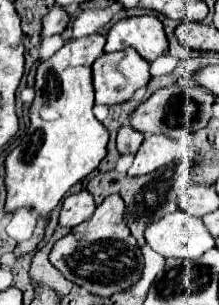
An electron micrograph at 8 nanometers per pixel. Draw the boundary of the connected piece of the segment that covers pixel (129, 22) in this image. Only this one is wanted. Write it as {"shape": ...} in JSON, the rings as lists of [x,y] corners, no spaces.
{"shape":[[[134,16],[116,22],[106,38],[104,52],[134,48],[146,62],[154,62],[168,52],[164,26],[156,16]]]}

